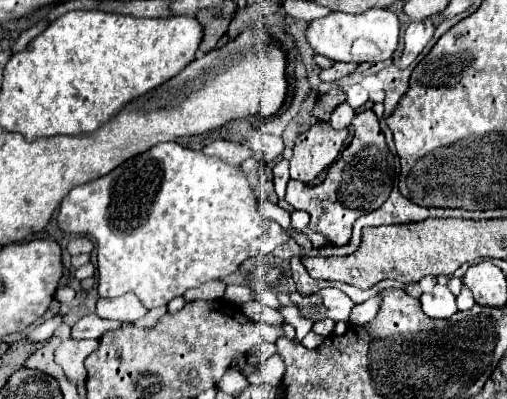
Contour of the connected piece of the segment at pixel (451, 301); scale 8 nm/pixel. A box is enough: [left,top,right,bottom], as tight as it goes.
[420,283,458,319]

